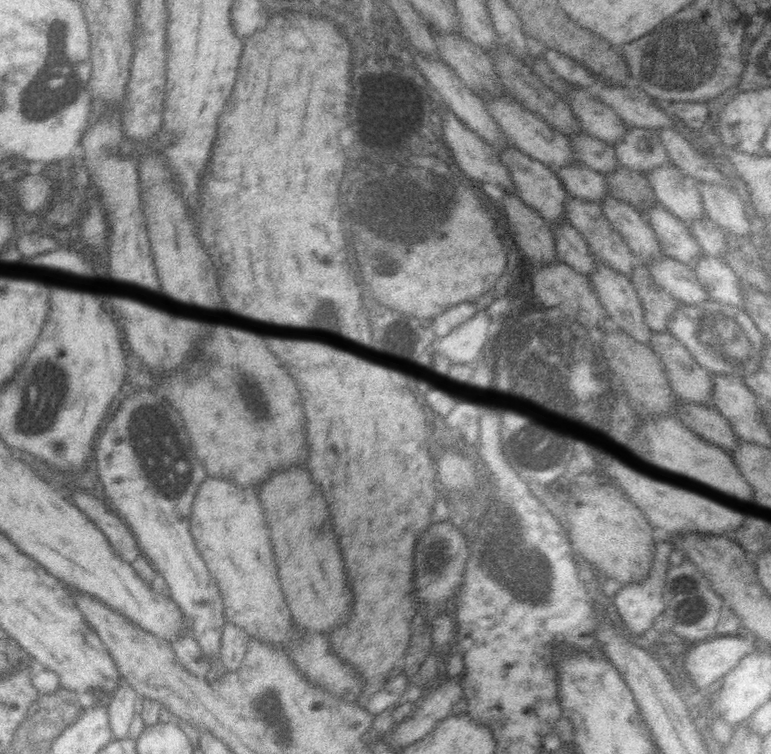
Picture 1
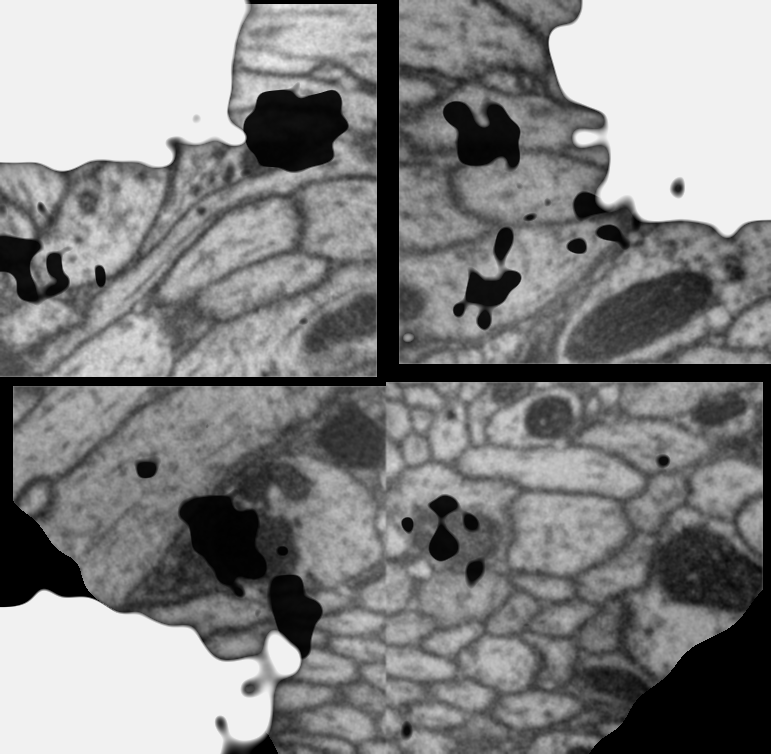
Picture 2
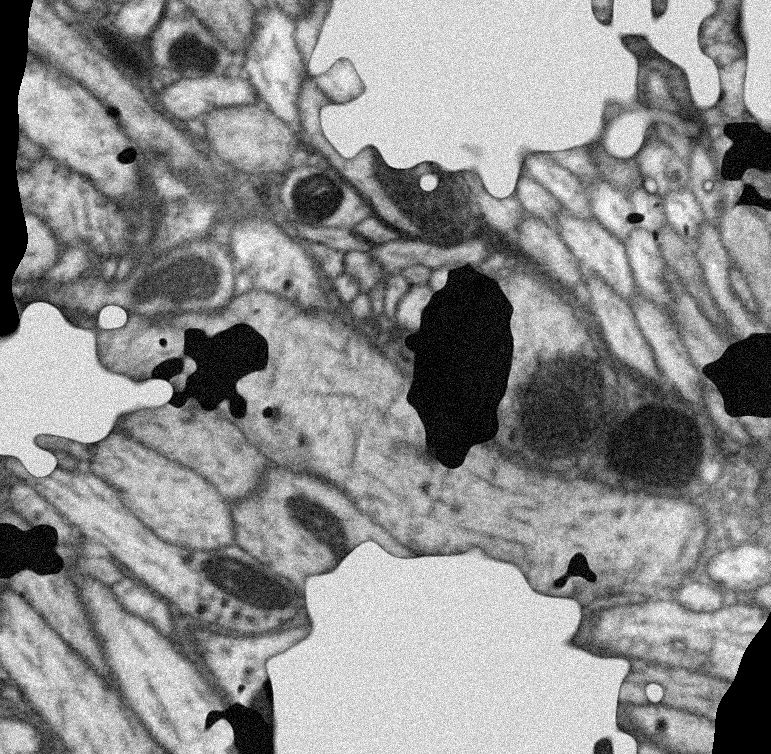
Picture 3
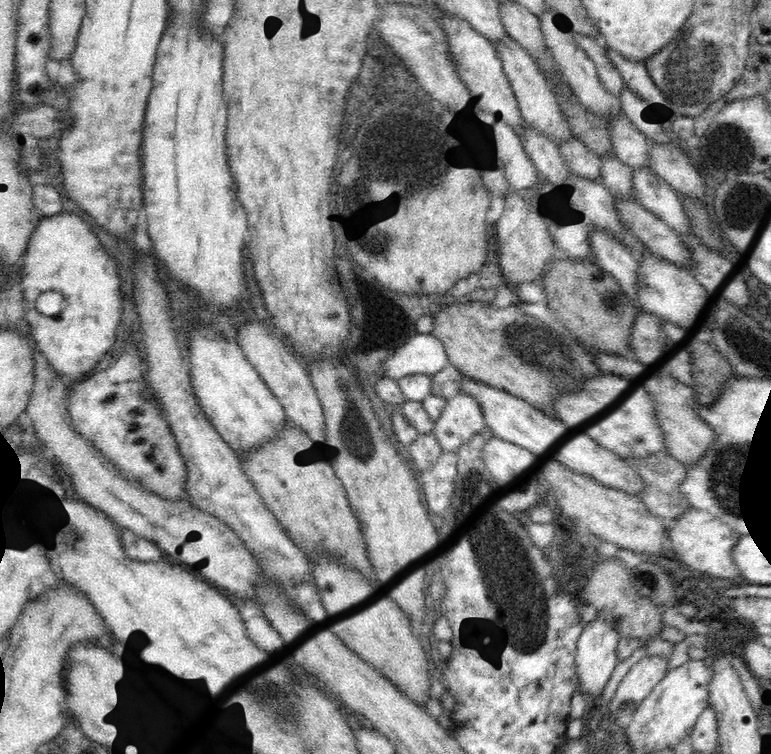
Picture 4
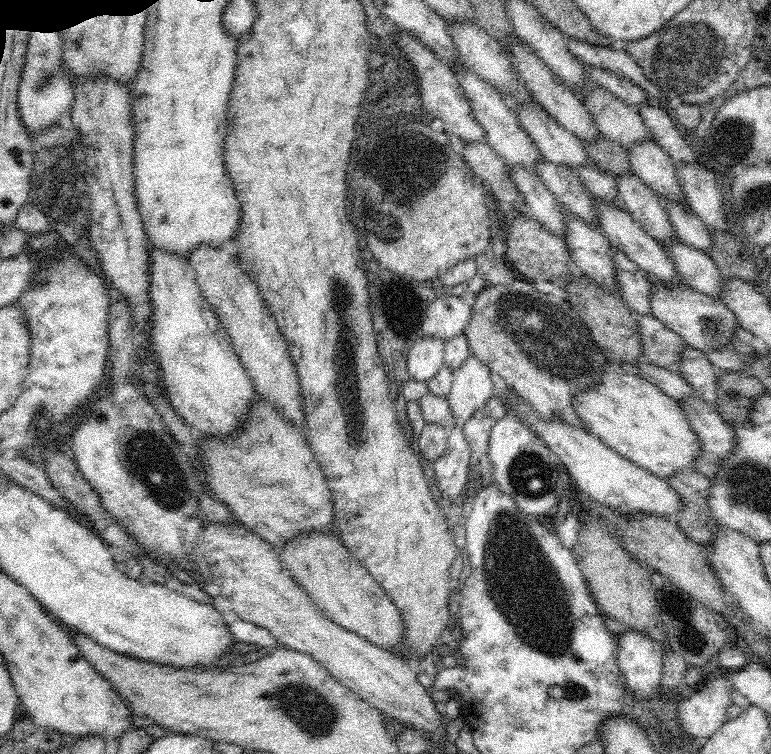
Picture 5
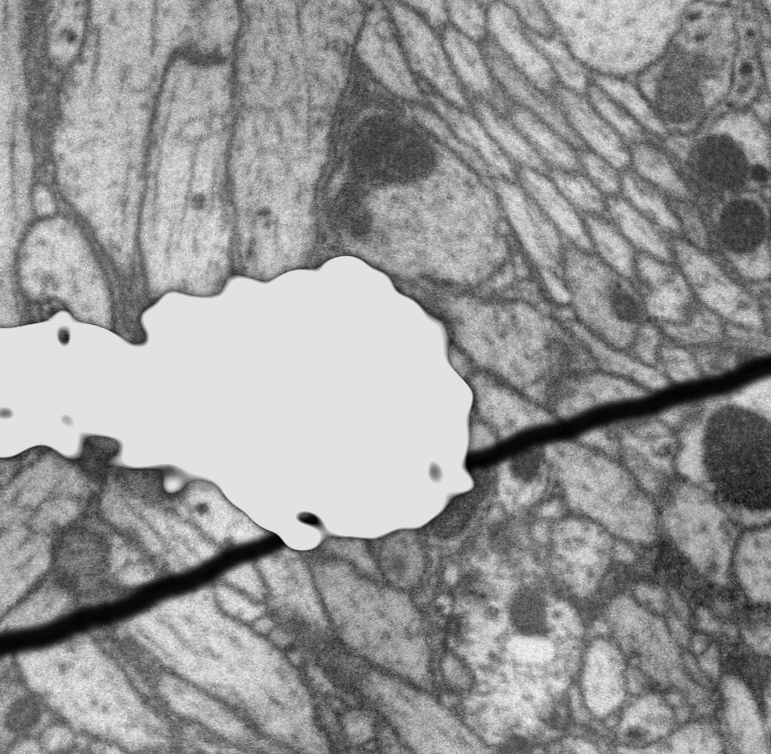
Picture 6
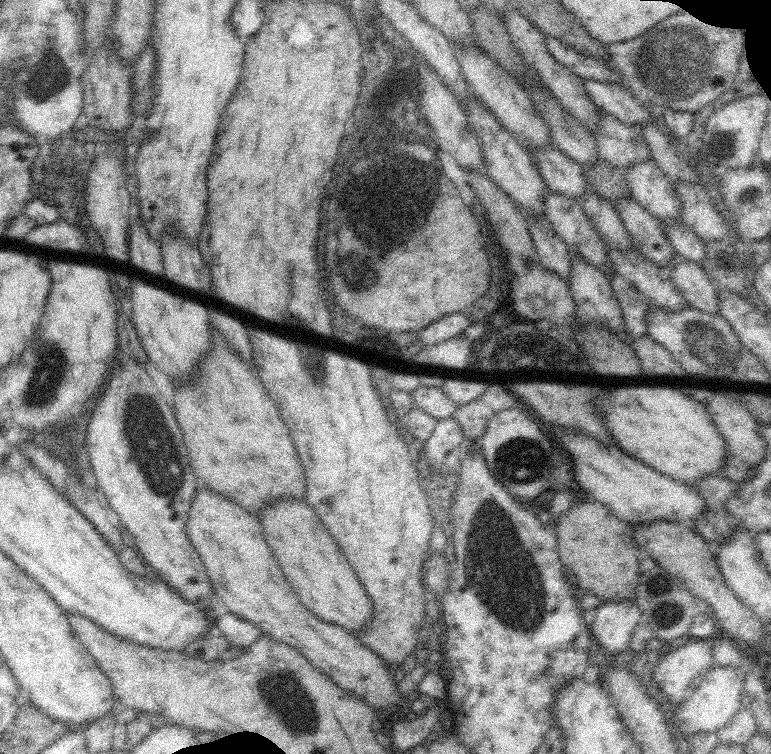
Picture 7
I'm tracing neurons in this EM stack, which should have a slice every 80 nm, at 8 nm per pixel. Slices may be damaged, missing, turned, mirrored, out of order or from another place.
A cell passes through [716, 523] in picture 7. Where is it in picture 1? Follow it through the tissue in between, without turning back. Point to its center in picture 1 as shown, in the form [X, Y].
[764, 529]

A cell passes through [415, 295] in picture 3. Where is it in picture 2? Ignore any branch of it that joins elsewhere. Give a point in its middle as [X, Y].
[392, 418]

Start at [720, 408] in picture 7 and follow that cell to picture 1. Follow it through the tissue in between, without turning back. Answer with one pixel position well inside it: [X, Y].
[770, 486]

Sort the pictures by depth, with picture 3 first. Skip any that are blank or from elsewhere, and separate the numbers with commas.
3, 1, 7, 5, 2, 4, 6

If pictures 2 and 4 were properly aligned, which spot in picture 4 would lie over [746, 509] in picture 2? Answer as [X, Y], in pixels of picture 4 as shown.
[744, 549]

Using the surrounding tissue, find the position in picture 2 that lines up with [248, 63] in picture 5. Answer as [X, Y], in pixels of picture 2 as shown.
[79, 480]

